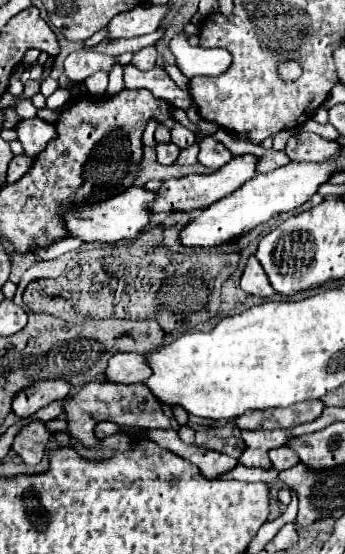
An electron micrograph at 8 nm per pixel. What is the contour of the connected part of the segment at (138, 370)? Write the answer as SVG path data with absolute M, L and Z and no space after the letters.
M116 353L106 367L106 377L112 383L144 383L150 375L148 361L138 353Z

